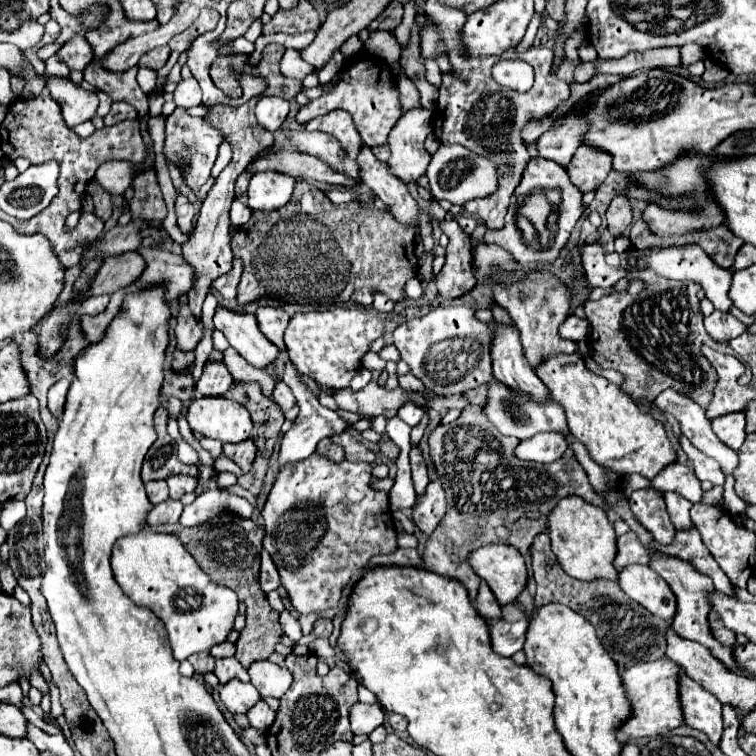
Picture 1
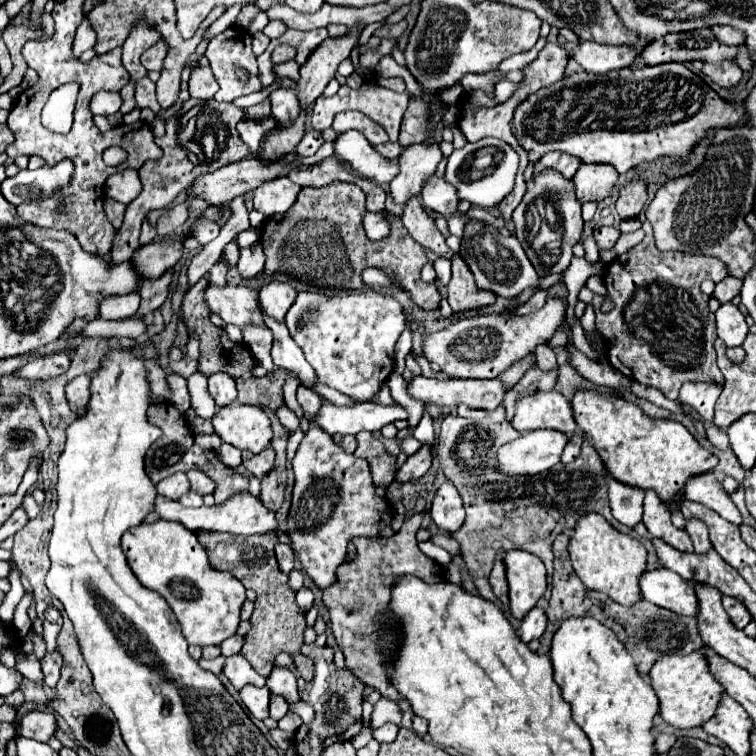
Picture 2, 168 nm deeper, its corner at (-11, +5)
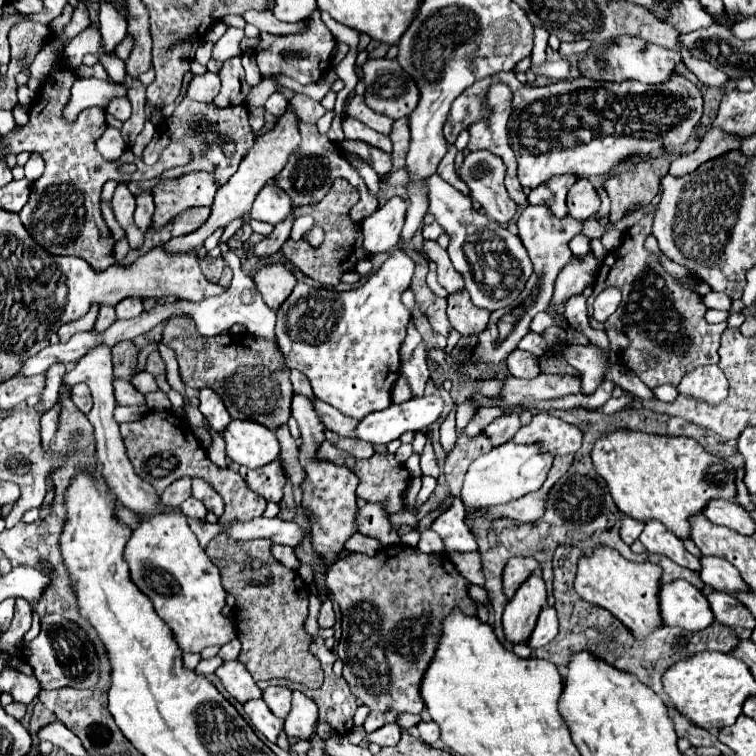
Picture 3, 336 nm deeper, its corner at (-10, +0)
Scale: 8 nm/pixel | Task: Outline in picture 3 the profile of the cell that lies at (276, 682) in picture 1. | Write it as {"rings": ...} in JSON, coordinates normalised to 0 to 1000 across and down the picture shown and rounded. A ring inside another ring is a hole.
{"rings":[[[389,914],[386,917],[386,940],[378,948],[376,967],[381,975],[394,975],[402,980],[410,980],[418,970],[418,954],[421,954],[421,935],[413,925],[407,925],[402,917]]]}

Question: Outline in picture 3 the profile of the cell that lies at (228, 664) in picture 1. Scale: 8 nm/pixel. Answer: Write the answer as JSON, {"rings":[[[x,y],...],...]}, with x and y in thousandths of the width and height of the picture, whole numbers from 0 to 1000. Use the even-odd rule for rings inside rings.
{"rings":[[[317,874],[294,877],[286,885],[286,893],[294,901],[296,911],[304,917],[304,922],[310,922],[317,930],[347,922],[347,914],[339,909],[339,901]]]}

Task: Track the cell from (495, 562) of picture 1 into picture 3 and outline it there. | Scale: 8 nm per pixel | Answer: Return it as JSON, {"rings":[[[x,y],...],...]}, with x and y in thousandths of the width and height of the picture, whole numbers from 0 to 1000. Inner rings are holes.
{"rings":[[[704,761],[683,782],[667,806],[667,840],[675,851],[698,851],[712,813],[722,798],[722,774],[717,763]]]}

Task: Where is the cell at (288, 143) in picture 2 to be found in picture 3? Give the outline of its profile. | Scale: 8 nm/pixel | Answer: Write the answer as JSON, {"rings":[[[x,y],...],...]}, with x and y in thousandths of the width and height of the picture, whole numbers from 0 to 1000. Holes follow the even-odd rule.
{"rings":[[[384,147],[376,149],[376,155],[368,160],[365,171],[347,179],[347,181],[339,181],[339,189],[336,194],[328,200],[328,205],[320,210],[315,226],[304,234],[304,239],[288,250],[286,255],[286,263],[280,269],[280,284],[278,290],[272,292],[272,298],[267,298],[267,303],[257,306],[257,308],[249,308],[249,311],[241,311],[241,313],[230,313],[225,316],[217,329],[222,332],[249,332],[249,329],[262,329],[288,300],[299,300],[307,290],[312,287],[320,287],[323,282],[331,279],[331,271],[336,266],[336,261],[341,258],[341,253],[352,245],[352,239],[362,237],[365,229],[373,226],[373,218],[378,218],[384,202],[394,194],[394,155]]]}

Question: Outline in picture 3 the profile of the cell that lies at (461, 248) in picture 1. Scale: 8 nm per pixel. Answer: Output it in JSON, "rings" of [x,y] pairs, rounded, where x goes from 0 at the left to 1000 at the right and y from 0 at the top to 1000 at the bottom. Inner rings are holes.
{"rings":[[[616,385],[593,393],[593,422],[608,443],[622,446],[638,440],[646,430],[646,419],[648,414],[624,403],[622,393],[616,393]]]}

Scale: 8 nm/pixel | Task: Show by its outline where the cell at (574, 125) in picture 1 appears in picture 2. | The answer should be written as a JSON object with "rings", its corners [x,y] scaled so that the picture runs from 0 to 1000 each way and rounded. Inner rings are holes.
{"rings":[[[731,198],[731,201],[724,201],[724,204],[713,212],[713,217],[708,220],[708,230],[713,230],[716,222],[734,222],[734,225],[739,225],[745,233],[758,235],[766,220],[769,220],[769,212],[766,212],[763,206],[753,206],[753,204],[747,204],[747,201]]]}

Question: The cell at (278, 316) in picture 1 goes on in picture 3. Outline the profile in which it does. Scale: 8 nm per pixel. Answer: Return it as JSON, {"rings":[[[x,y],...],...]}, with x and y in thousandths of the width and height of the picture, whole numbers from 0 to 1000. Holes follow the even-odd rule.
{"rings":[[[373,348],[347,351],[336,361],[333,369],[336,369],[341,385],[347,388],[347,396],[352,398],[352,403],[357,403],[357,409],[362,409],[362,411],[368,409],[368,403],[373,403],[378,398],[378,393],[386,388],[386,382],[392,377],[389,361]]]}

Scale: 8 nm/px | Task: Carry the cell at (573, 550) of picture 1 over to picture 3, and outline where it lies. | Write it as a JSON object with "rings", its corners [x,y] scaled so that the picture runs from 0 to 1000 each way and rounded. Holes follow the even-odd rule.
{"rings":[[[791,724],[780,734],[775,734],[765,742],[762,784],[772,795],[812,811],[812,816],[817,821],[823,821],[823,827],[828,827],[828,832],[833,832],[833,837],[841,845],[852,845],[865,832],[878,827],[878,821],[873,816],[873,803],[870,803],[873,761],[876,761],[873,747],[836,745],[836,742],[828,742],[812,726]]]}

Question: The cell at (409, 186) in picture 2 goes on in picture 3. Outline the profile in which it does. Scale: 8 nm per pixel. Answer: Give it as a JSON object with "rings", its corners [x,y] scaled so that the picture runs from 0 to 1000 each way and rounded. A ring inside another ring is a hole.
{"rings":[[[519,261],[511,271],[500,274],[492,284],[479,292],[481,327],[492,337],[516,335],[526,321],[532,292],[537,284],[537,263]]]}

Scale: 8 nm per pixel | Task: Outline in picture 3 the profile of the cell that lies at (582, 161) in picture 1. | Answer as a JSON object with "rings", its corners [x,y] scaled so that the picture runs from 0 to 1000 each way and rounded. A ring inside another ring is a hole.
{"rings":[[[778,237],[762,239],[751,253],[751,284],[762,292],[775,292],[786,287],[794,276],[794,261]]]}

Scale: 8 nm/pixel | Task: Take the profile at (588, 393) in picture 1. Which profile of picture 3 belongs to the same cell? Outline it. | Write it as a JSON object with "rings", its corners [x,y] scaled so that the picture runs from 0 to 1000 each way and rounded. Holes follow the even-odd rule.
{"rings":[[[804,573],[786,589],[783,610],[802,634],[820,679],[841,689],[873,689],[897,713],[913,713],[913,687],[934,673],[942,660],[971,663],[971,618],[955,604],[939,602],[913,578],[860,578],[857,573]]]}

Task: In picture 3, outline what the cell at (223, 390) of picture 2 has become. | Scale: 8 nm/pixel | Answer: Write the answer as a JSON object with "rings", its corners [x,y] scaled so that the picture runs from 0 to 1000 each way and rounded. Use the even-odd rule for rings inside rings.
{"rings":[[[265,515],[265,538],[262,541],[275,554],[278,565],[286,573],[294,573],[302,565],[302,560],[307,557],[304,549],[299,546],[299,538],[294,536],[294,528],[280,515]]]}

